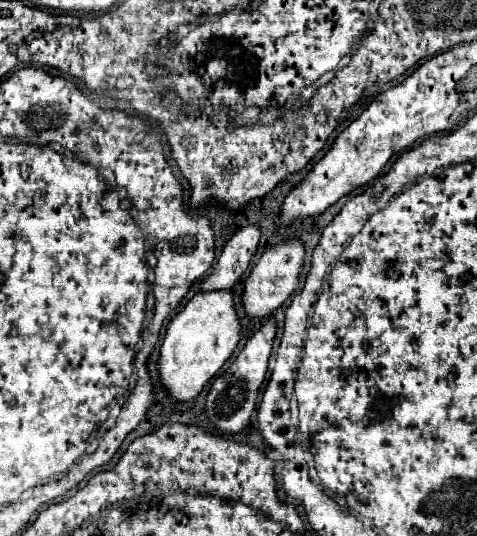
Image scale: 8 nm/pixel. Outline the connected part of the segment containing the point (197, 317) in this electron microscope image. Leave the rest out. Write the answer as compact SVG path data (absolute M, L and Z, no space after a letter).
M233 289L225 291L201 291L197 293L169 323L167 335L161 345L161 359L159 359L159 373L165 389L169 391L169 399L175 401L189 401L201 393L207 381L223 367L223 363L233 355L237 343L241 339L241 321L235 311Z

